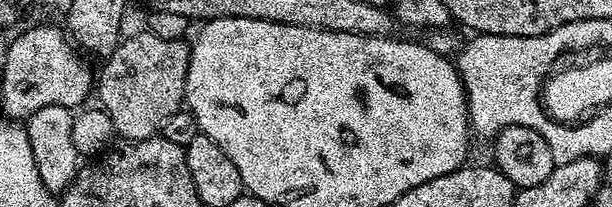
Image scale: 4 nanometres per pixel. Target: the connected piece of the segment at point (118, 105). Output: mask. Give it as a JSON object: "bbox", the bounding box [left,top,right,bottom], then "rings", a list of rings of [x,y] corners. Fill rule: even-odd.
{"bbox":[97,30,191,141],"rings":[[[140,30],[140,35],[131,35],[122,40],[112,55],[106,56],[103,72],[97,75],[98,106],[112,119],[114,134],[123,141],[154,139],[159,131],[184,106],[187,94],[187,74],[191,60],[190,46],[183,39],[166,40],[152,31]]]}

